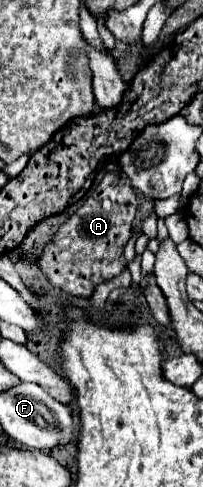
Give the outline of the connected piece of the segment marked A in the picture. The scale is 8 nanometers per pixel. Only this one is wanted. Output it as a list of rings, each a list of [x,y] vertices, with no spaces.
[[[121,171],[105,173],[103,181],[87,197],[81,209],[71,215],[43,247],[37,265],[47,281],[73,297],[89,299],[97,285],[121,275],[125,271],[125,263],[121,263],[123,247],[131,237],[135,211],[137,199],[129,179]]]

